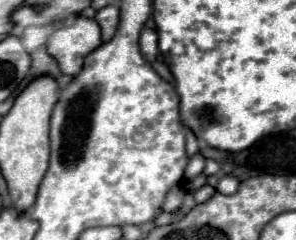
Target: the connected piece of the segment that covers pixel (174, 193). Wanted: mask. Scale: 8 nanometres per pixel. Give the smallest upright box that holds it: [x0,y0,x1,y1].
[163,187,183,211]

